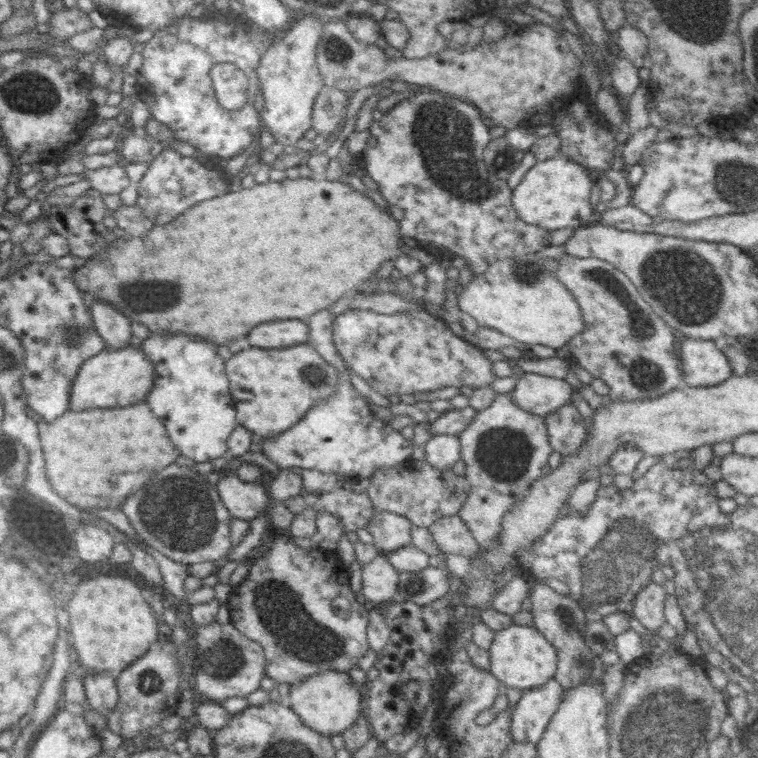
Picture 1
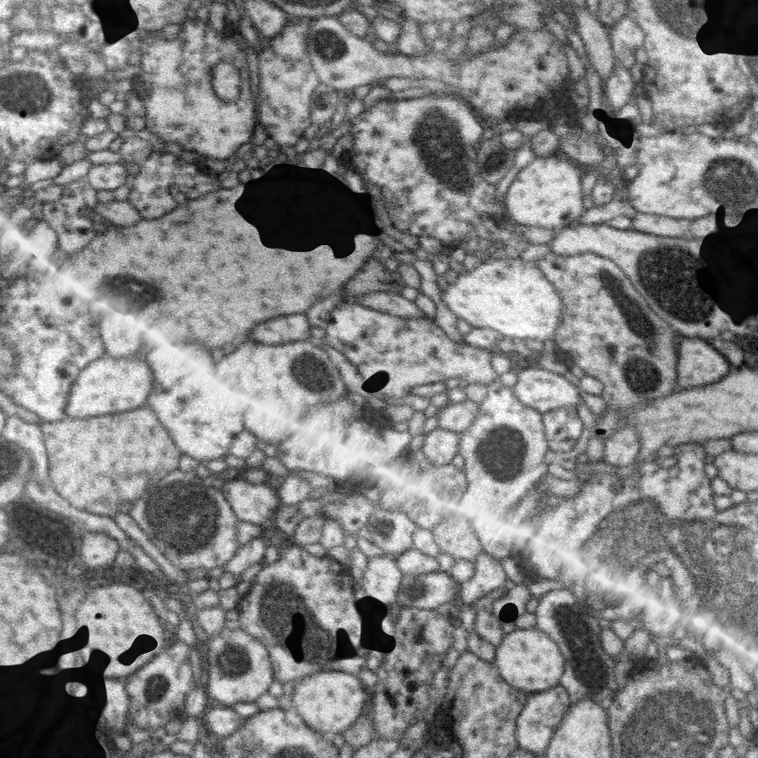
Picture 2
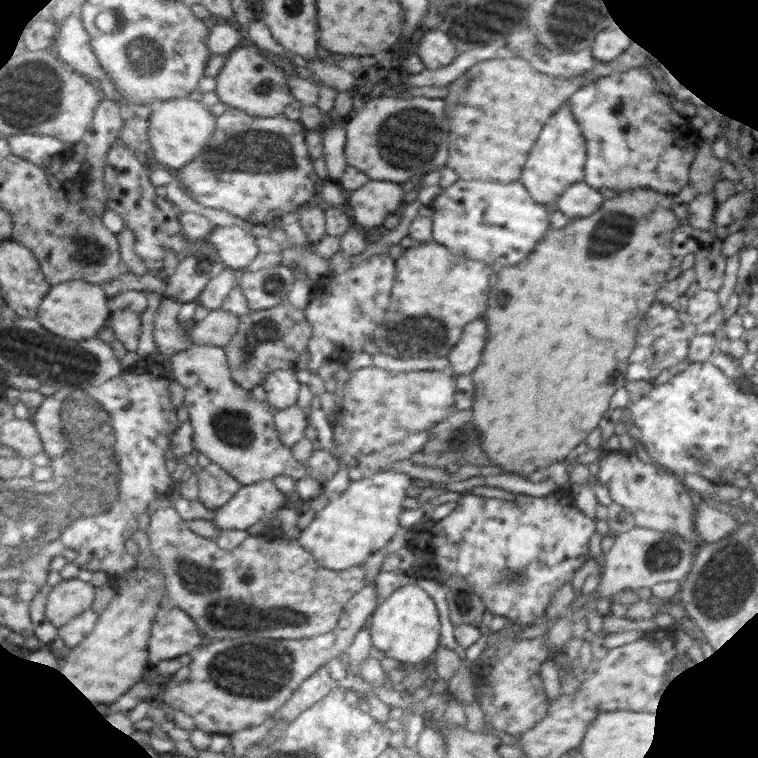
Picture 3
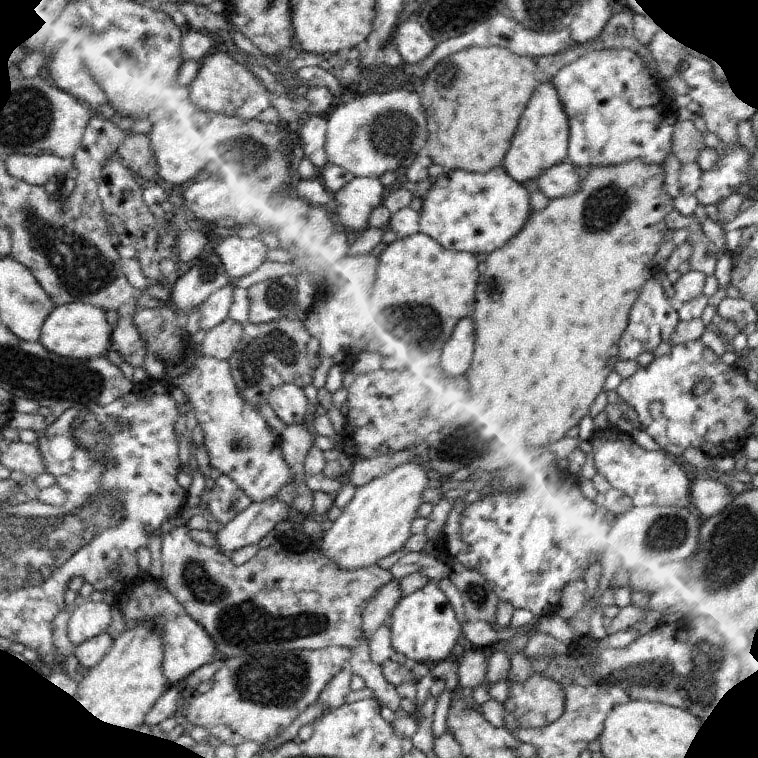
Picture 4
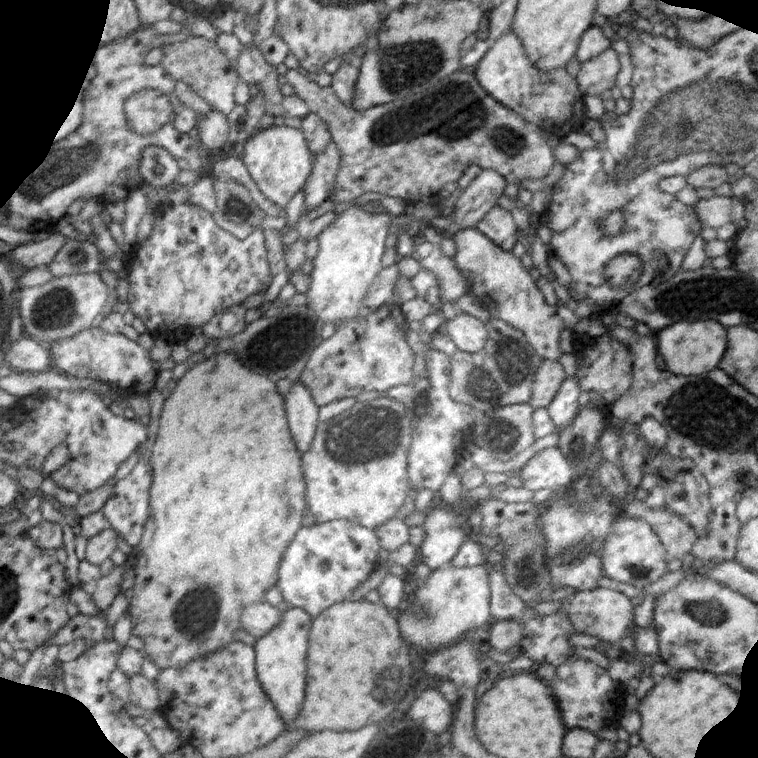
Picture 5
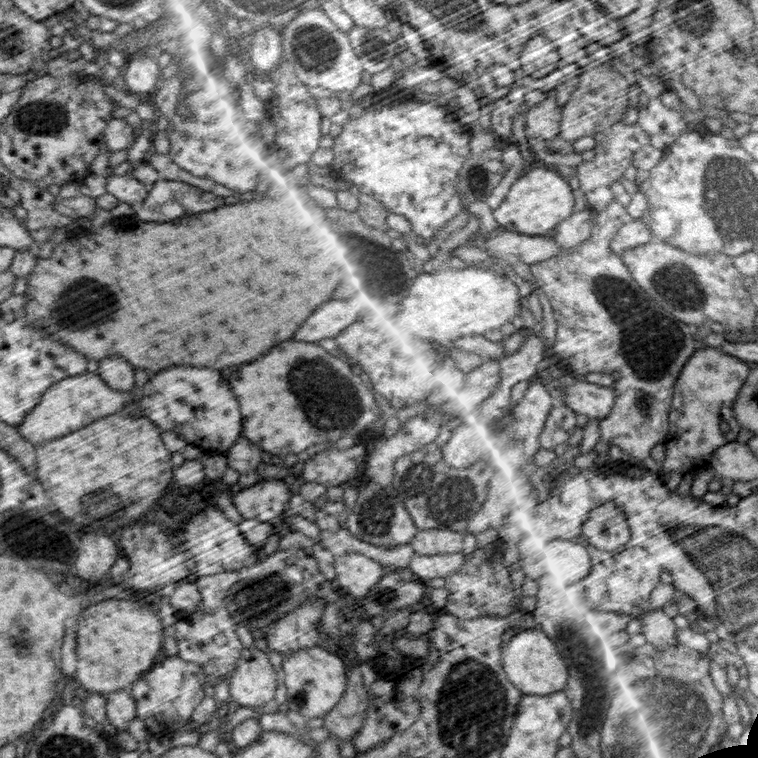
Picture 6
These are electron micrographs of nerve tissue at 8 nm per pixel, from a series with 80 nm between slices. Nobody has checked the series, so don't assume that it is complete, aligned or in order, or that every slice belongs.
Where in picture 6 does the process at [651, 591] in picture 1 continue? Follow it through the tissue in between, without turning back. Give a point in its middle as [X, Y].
[657, 626]

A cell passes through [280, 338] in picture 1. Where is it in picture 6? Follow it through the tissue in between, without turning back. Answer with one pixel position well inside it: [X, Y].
[331, 320]

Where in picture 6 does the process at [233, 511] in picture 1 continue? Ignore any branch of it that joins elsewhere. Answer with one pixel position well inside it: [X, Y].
[266, 502]

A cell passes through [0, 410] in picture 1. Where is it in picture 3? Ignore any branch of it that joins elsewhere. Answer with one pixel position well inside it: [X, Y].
[611, 43]

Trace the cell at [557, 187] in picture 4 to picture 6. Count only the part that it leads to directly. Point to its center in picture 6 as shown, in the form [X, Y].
[114, 371]

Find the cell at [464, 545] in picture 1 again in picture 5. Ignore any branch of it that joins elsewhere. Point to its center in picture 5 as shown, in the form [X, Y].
[550, 375]

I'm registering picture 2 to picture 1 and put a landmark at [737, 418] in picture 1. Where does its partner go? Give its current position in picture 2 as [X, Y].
[731, 415]

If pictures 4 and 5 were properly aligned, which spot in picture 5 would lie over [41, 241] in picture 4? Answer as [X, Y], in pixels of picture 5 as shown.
[748, 425]

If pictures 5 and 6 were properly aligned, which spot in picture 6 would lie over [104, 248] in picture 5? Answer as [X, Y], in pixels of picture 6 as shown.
[394, 69]

